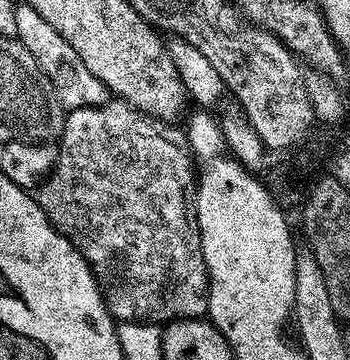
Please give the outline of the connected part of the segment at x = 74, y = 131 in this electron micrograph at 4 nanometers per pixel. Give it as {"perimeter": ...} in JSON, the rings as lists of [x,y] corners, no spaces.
{"perimeter":[[[115,98],[106,104],[98,104],[95,108],[70,109],[67,112],[67,121],[63,127],[63,135],[57,141],[57,151],[58,156],[54,167],[46,177],[46,180],[37,189],[37,206],[42,210],[44,216],[50,218],[54,231],[60,232],[63,236],[70,238],[70,247],[74,248],[78,255],[85,258],[85,262],[91,268],[91,273],[94,274],[98,284],[105,280],[105,274],[107,274],[107,282],[111,286],[111,294],[103,294],[102,303],[106,304],[107,309],[111,311],[112,317],[119,322],[129,320],[153,322],[155,278],[139,278],[141,274],[145,276],[145,256],[151,254],[151,250],[145,254],[145,248],[147,246],[151,248],[151,238],[157,234],[155,230],[159,230],[159,228],[171,228],[171,220],[177,222],[175,220],[177,216],[185,214],[185,220],[193,220],[193,212],[189,207],[189,189],[193,184],[193,158],[189,153],[184,137],[180,133],[178,136],[168,123],[157,120],[154,116],[147,116],[145,113],[131,107],[130,104]]]}

